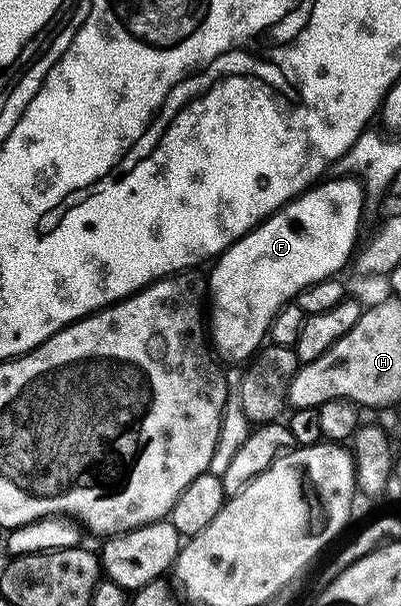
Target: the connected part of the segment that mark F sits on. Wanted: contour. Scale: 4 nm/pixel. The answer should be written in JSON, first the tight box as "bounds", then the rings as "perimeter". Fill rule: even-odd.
{"bounds":[208,176,366,363],"perimeter":[[[353,176],[331,177],[295,198],[283,210],[276,211],[250,234],[233,242],[213,263],[214,271],[208,274],[208,338],[215,355],[223,363],[249,363],[267,345],[266,333],[273,328],[278,313],[289,302],[291,305],[305,290],[312,288],[312,284],[338,278],[341,270],[351,265],[360,246],[358,233],[362,230],[362,212],[366,202],[366,188],[359,179]]]}

